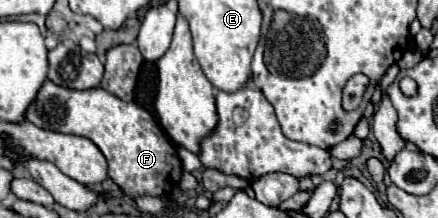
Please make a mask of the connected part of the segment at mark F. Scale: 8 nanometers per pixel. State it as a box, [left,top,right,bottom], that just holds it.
[24,80,182,196]

